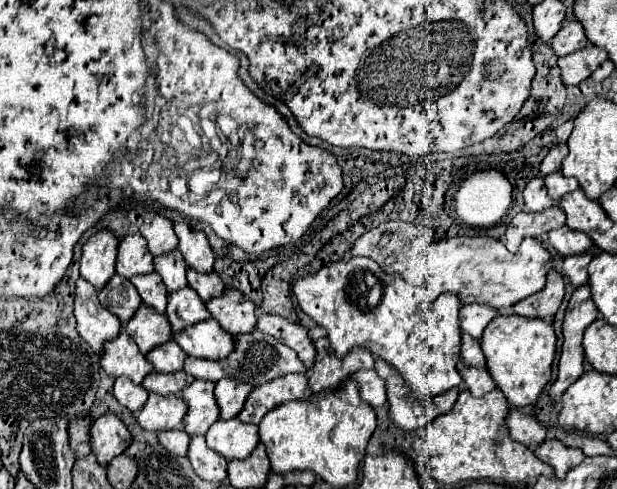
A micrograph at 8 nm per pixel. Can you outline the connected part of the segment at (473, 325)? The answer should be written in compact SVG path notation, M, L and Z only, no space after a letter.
M468 304L462 306L460 310L460 326L462 332L468 332L472 338L480 340L484 328L498 316L498 312L490 306L482 306L482 304Z

